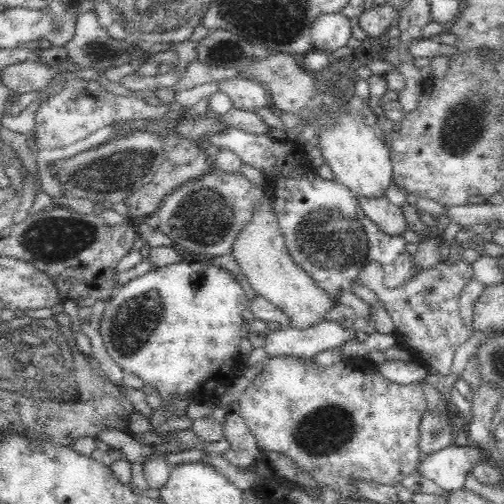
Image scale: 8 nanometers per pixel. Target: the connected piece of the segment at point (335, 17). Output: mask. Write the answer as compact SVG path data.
M338 13L320 15L312 24L310 32L313 48L329 54L346 46L350 38L350 19Z

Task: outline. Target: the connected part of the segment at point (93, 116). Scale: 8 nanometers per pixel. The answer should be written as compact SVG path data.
M72 80L59 92L41 102L35 112L35 126L33 129L34 149L37 152L48 149L70 146L99 128L120 124L126 120L140 120L162 117L168 112L170 105L155 107L148 103L148 99L135 96L118 96L108 91L94 80Z

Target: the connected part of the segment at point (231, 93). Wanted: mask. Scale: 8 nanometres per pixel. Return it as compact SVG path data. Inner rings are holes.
M234 77L217 84L217 90L225 93L232 102L232 107L244 111L257 111L269 106L266 87L252 80Z

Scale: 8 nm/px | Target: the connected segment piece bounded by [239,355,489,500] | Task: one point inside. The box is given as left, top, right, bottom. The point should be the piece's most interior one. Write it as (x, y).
(340, 422)

